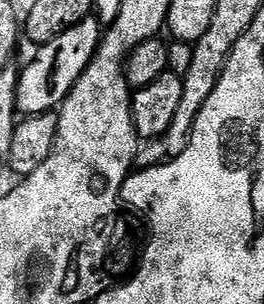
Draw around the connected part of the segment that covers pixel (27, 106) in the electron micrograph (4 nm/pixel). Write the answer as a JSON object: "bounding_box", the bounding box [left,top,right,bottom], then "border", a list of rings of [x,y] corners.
{"bounding_box":[16,18,102,117],"border":[[[89,18],[78,26],[70,26],[66,34],[58,34],[54,42],[46,42],[35,49],[36,57],[23,69],[19,69],[18,90],[16,91],[16,111],[21,117],[37,116],[43,112],[59,109],[64,99],[74,90],[78,78],[90,66],[100,45],[102,26]]]}

